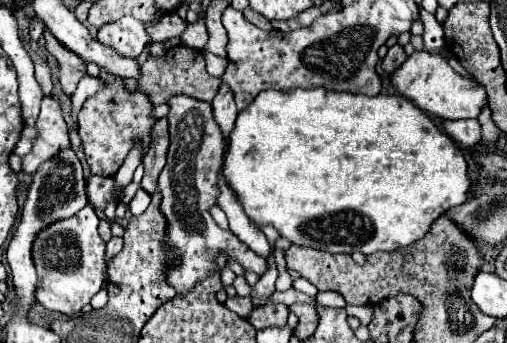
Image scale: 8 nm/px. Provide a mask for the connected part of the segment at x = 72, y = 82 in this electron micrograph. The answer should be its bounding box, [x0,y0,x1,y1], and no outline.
[46,31,86,97]

